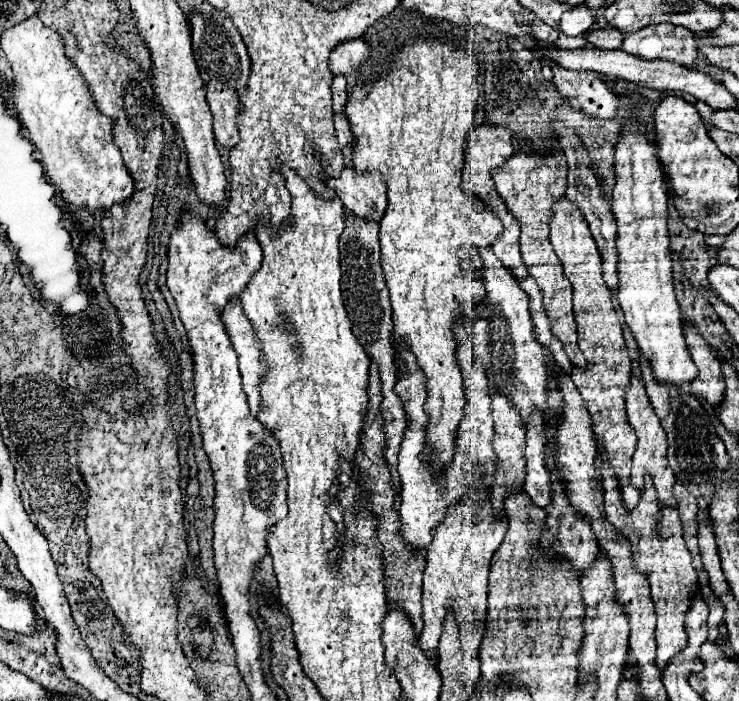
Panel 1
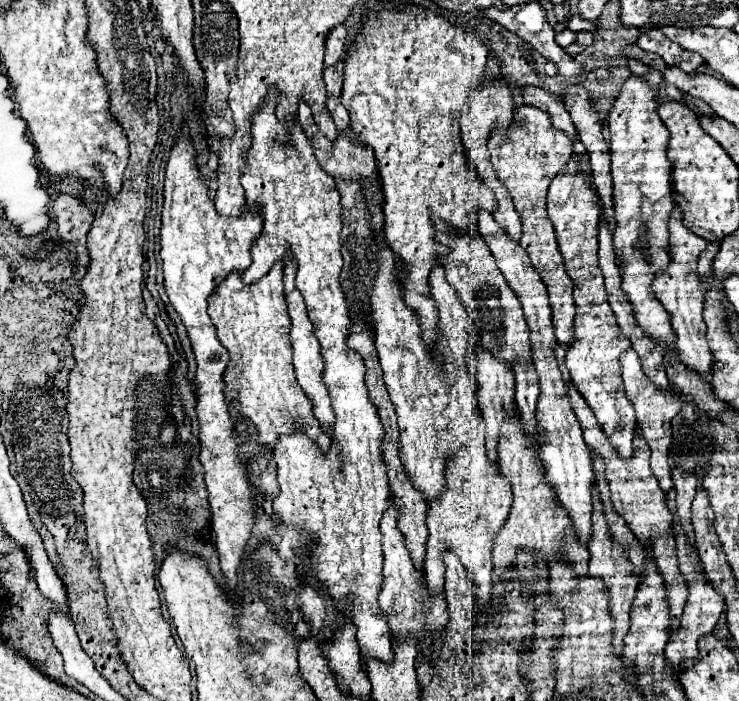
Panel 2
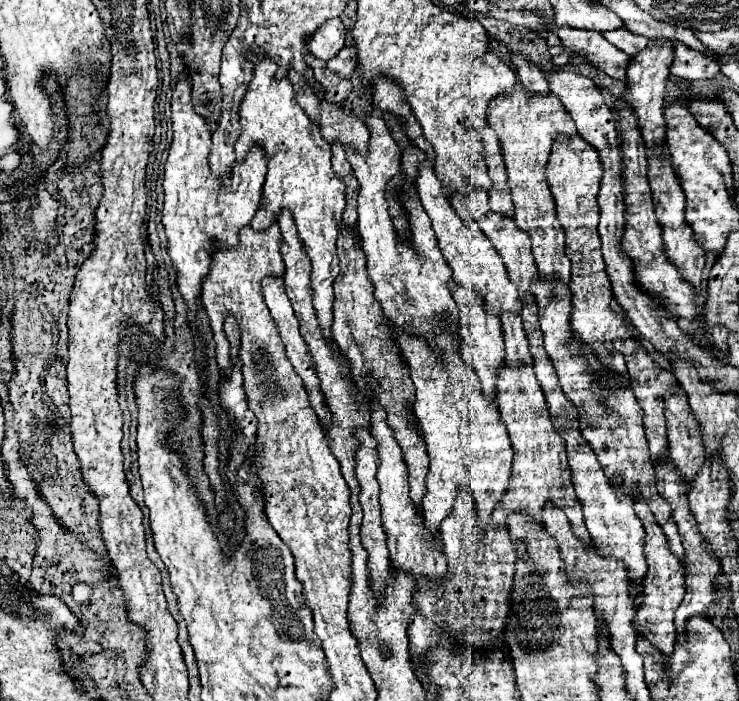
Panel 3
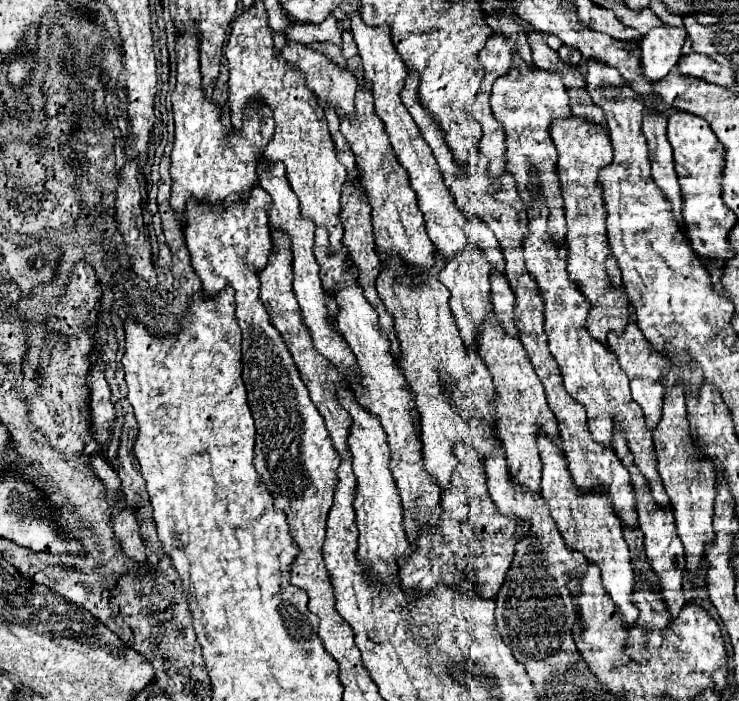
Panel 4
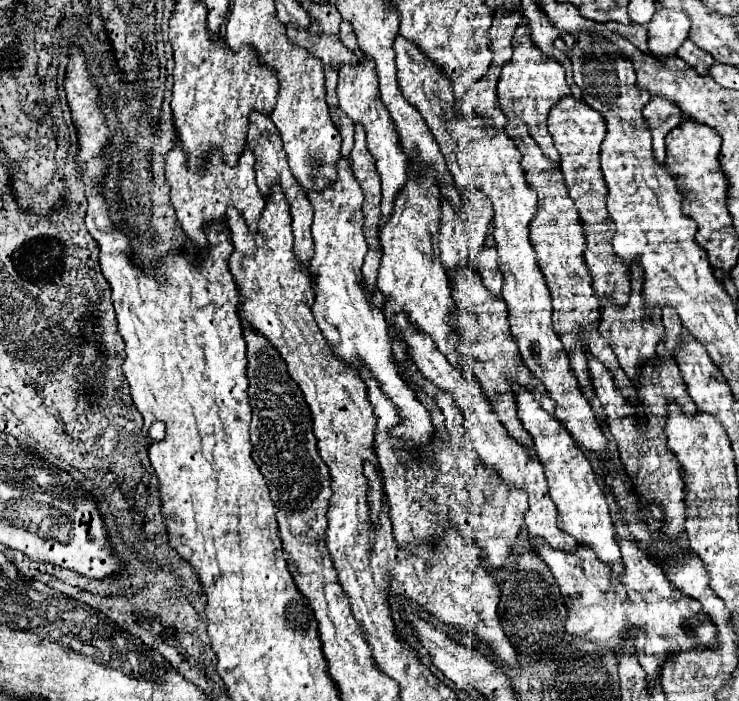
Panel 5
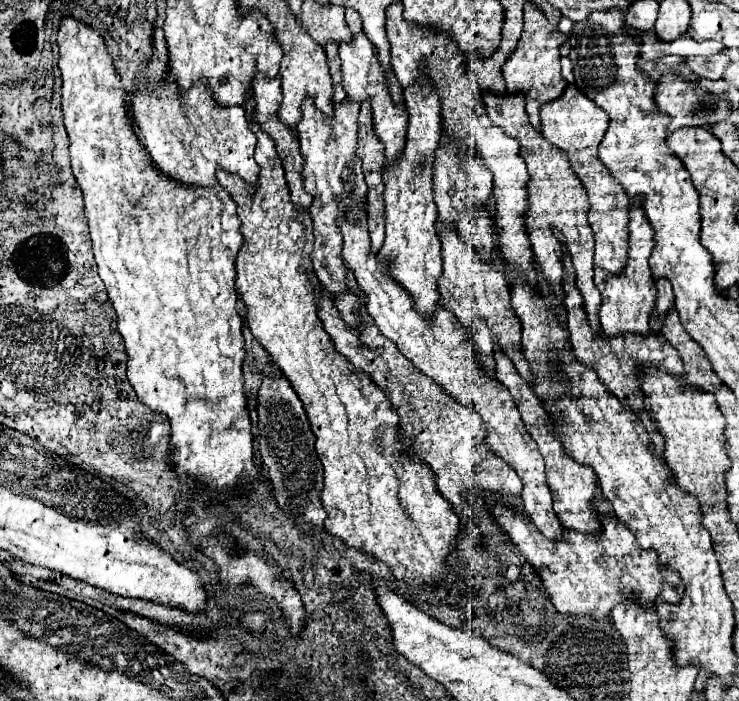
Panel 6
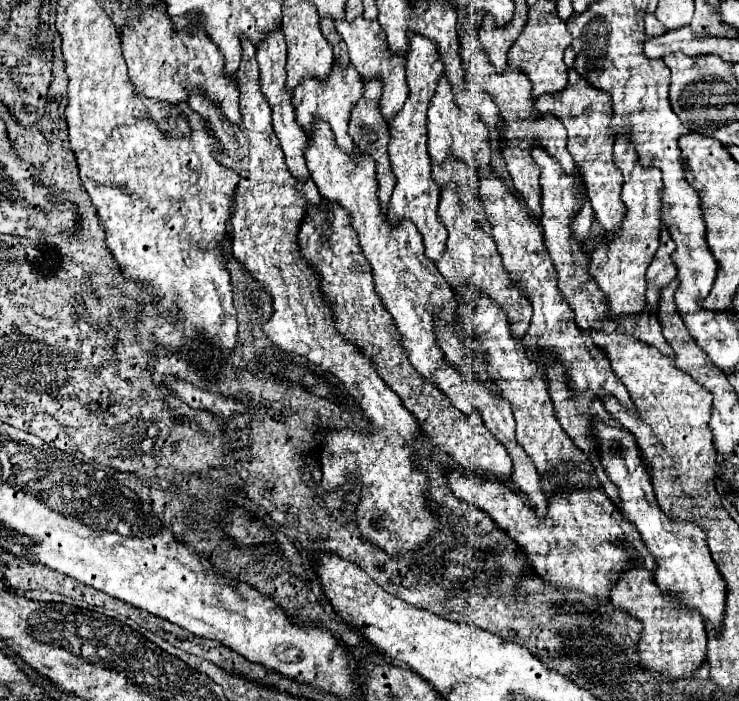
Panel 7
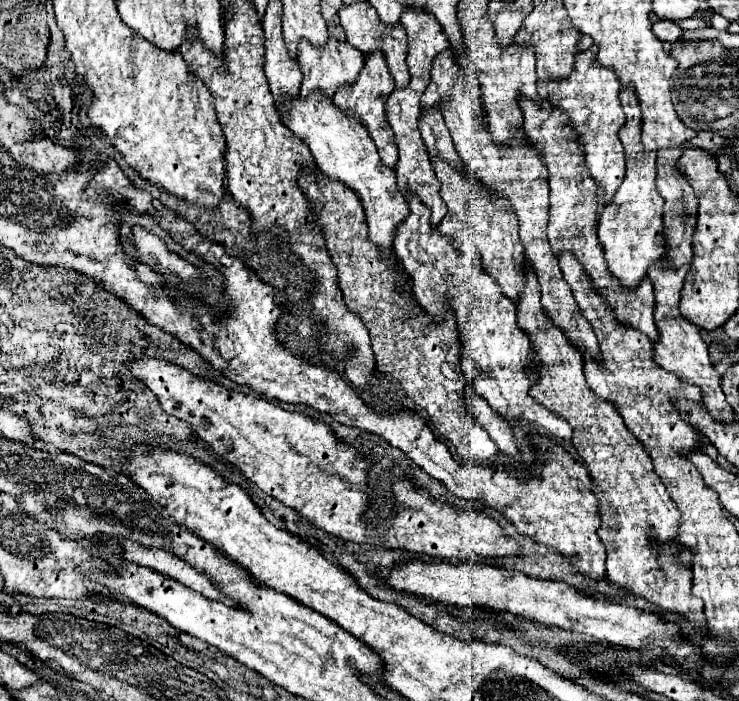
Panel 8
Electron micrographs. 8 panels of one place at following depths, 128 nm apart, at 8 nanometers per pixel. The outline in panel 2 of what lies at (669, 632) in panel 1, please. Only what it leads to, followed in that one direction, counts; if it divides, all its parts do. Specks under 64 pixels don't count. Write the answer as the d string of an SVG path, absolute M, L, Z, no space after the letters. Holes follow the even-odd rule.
M556 344L554 348L556 352L556 360L558 360L558 366L560 366L560 372L564 376L564 380L568 380L568 398L570 398L570 404L576 412L576 418L582 426L582 434L584 434L584 440L588 444L588 448L592 448L592 452L596 452L596 456L600 456L606 464L606 480L610 484L610 498L612 498L612 504L616 508L618 514L622 514L622 518L628 522L630 530L638 536L638 540L644 544L644 546L650 546L652 554L654 554L654 562L658 564L658 570L662 574L662 578L666 580L666 588L668 588L668 602L670 602L670 614L672 614L672 626L678 626L680 622L680 616L682 616L682 608L684 608L684 602L686 602L686 596L688 596L688 588L682 586L682 584L674 584L672 580L678 580L680 578L680 570L678 570L678 558L676 558L676 552L674 548L670 546L670 536L672 536L672 514L668 512L666 508L666 498L664 498L664 492L660 490L658 486L658 480L656 476L652 476L652 470L650 470L650 452L648 452L648 446L640 440L640 436L634 436L632 440L632 446L634 446L634 452L628 460L620 458L620 454L616 452L616 448L612 448L612 444L608 442L608 438L604 436L604 430L600 428L600 422L596 420L594 412L588 408L588 404L584 402L584 398L580 396L580 392L574 388L572 380L570 380L570 372L566 370L564 366L564 354L566 354L566 348ZM614 490L616 490L616 496L614 498ZM630 490L634 494L634 498L626 498ZM656 512L668 512L668 514L656 514Z

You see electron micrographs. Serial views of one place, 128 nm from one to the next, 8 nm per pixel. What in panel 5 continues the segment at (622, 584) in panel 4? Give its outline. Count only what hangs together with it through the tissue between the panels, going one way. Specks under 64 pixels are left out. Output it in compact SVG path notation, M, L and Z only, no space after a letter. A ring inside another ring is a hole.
M512 382L512 388L516 394L518 418L522 420L522 426L526 428L526 432L532 436L538 458L544 464L546 480L550 486L550 496L558 508L558 528L564 530L566 534L574 536L578 542L590 546L602 562L610 564L612 578L620 576L624 572L624 566L622 566L620 550L618 550L618 544L614 538L616 530L610 520L610 508L606 502L606 494L604 494L602 486L598 484L598 478L596 478L588 458L584 456L580 446L576 446L570 432L560 424L560 420L556 420L554 416L544 412L540 408L540 404L536 404L534 396L524 386Z

